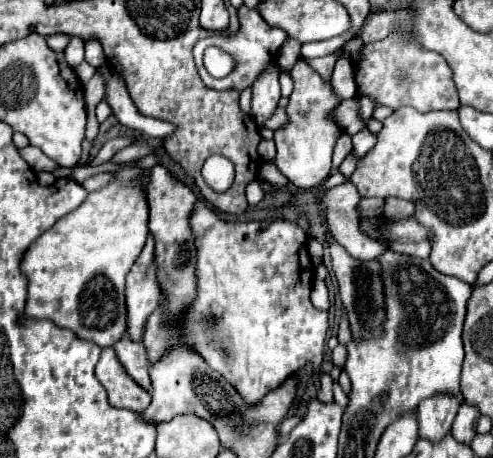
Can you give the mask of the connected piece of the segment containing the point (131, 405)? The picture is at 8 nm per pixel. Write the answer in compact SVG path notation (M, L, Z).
M113 348L103 350L95 368L95 376L107 390L111 406L127 408L133 412L143 412L149 406L151 394L137 386L129 374L125 374L125 368L119 364Z

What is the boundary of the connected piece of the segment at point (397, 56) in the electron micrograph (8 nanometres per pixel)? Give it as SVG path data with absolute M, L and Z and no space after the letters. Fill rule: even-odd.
M389 34L385 40L375 44L367 44L359 62L353 66L359 96L371 96L381 106L391 106L393 110L411 106L419 112L457 110L461 106L453 84L453 74L445 58L437 52L423 50L415 42L405 42L397 34Z

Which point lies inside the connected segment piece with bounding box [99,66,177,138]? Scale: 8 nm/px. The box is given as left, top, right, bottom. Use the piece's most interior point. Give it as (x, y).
(117, 96)

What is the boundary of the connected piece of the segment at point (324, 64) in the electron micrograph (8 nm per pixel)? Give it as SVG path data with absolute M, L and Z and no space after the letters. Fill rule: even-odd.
M331 54L331 56L325 56L325 58L309 60L309 64L311 64L325 80L331 80L331 72L333 72L335 62L337 62L337 54Z

